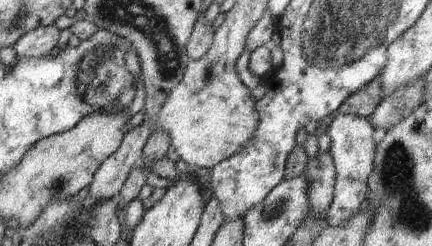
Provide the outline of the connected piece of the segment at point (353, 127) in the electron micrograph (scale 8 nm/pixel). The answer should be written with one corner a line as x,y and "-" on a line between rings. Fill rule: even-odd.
338,114
330,123
327,133
331,139
329,152
337,174
333,187
333,200
325,217
327,225
341,226
357,214
367,202
370,193
368,178
373,170
377,145
372,138
373,125
362,116

